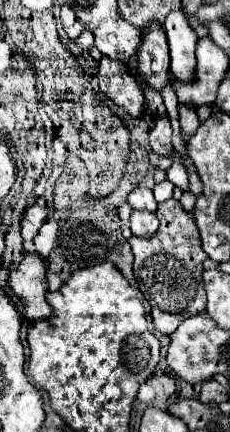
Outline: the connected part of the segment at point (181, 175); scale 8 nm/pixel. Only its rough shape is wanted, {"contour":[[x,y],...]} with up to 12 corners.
{"contour":[[173,160],[167,180],[183,192],[189,188],[187,170]]}

